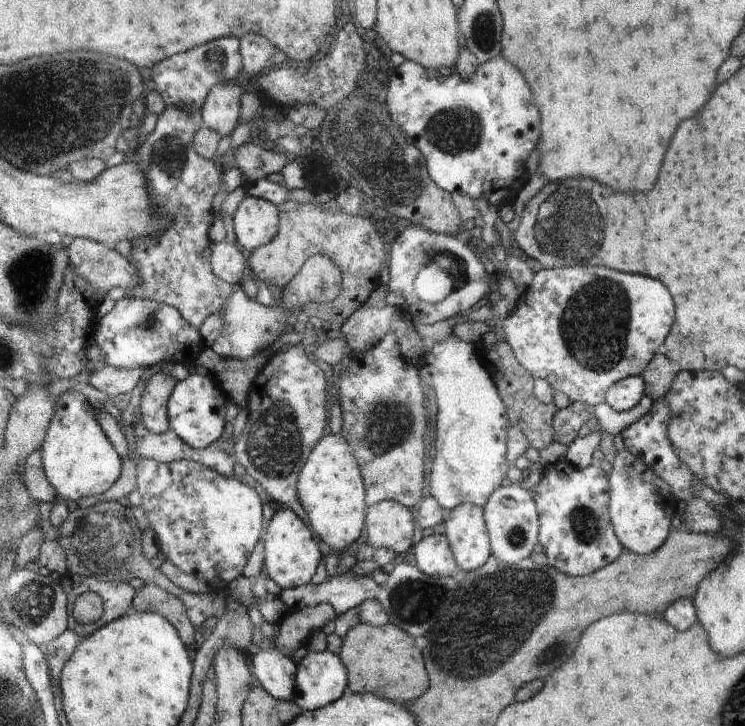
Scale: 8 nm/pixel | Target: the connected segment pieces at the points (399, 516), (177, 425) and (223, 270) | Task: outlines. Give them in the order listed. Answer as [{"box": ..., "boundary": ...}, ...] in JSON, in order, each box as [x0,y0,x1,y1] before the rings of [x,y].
[{"box":[366,500,414,555],"boundary":[[[388,500],[370,506],[366,515],[366,540],[372,548],[388,548],[397,555],[412,546],[414,516],[399,502]]]},{"box":[168,373,226,450],"boundary":[[[199,373],[189,374],[186,379],[177,381],[178,388],[174,387],[168,404],[169,422],[173,431],[186,444],[198,450],[216,443],[225,432],[226,400],[224,400],[222,392],[218,390],[218,386],[208,378],[208,375],[209,373],[204,375]]]},{"box":[210,241,246,287],"boundary":[[[226,241],[214,243],[210,264],[213,265],[214,273],[218,278],[233,287],[238,286],[238,280],[244,276],[244,270],[246,270],[246,260],[240,254],[240,250]]]}]

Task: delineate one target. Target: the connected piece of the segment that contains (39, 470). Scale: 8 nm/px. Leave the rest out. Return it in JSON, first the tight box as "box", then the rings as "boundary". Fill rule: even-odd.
{"box":[25,451,61,504],"boundary":[[[36,451],[29,458],[25,482],[30,494],[38,502],[53,502],[56,504],[61,499],[59,490],[46,474],[43,451]]]}

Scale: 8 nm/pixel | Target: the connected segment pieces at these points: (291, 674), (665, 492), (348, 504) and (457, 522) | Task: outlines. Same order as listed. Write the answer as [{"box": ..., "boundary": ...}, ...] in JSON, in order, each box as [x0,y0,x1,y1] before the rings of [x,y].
[{"box":[254,644,296,700],"boundary":[[[274,644],[254,653],[254,674],[261,687],[278,700],[293,700],[296,664]]]},{"box":[610,449,676,555],"boundary":[[[626,449],[617,451],[611,463],[610,520],[614,532],[626,551],[638,555],[651,554],[669,538],[670,524],[676,515],[676,501],[670,486],[660,476],[656,476],[654,468]]]},{"box":[297,433,366,550],"boundary":[[[340,433],[324,435],[314,446],[300,471],[297,493],[305,510],[304,515],[309,518],[310,526],[314,528],[314,532],[318,534],[320,540],[328,544],[330,548],[342,550],[360,538],[360,534],[364,530],[364,510],[366,510],[364,483],[352,449]]]},{"box":[444,503,490,573],"boundary":[[[464,503],[453,508],[447,516],[444,524],[444,535],[449,538],[450,548],[456,557],[460,569],[466,573],[476,571],[482,567],[486,560],[490,559],[490,544],[488,544],[488,535],[486,534],[486,525],[482,518],[482,510],[476,504]]]}]

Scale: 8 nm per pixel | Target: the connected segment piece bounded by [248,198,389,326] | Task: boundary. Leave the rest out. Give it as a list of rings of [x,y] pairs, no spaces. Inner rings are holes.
[[[335,199],[323,204],[305,204],[288,200],[282,203],[281,227],[278,236],[268,244],[263,244],[248,253],[250,270],[258,280],[274,284],[279,288],[286,286],[304,264],[314,255],[328,256],[341,269],[342,293],[338,300],[318,314],[320,318],[333,324],[344,324],[370,295],[381,286],[380,272],[388,264],[389,243],[384,235],[376,232],[372,222],[365,216],[348,216]]]

